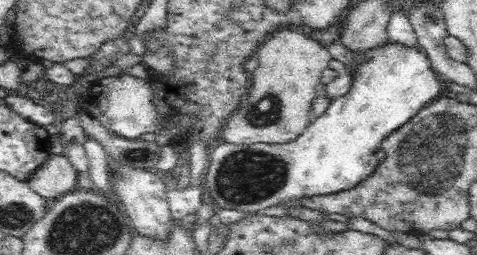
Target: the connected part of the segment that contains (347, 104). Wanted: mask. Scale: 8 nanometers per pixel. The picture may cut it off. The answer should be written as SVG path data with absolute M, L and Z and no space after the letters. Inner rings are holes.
M387 41L368 51L352 51L359 58L354 66L353 82L349 92L331 100L327 110L321 116L313 117L307 128L291 142L283 144L231 144L218 141L209 149L210 165L204 176L203 191L208 191L211 204L216 210L228 208L241 212L257 212L270 206L295 203L301 197L333 194L349 190L369 178L376 171L380 161L376 153L383 138L401 128L413 118L423 106L437 99L441 90L441 81L437 79L425 49L407 47L393 41Z

